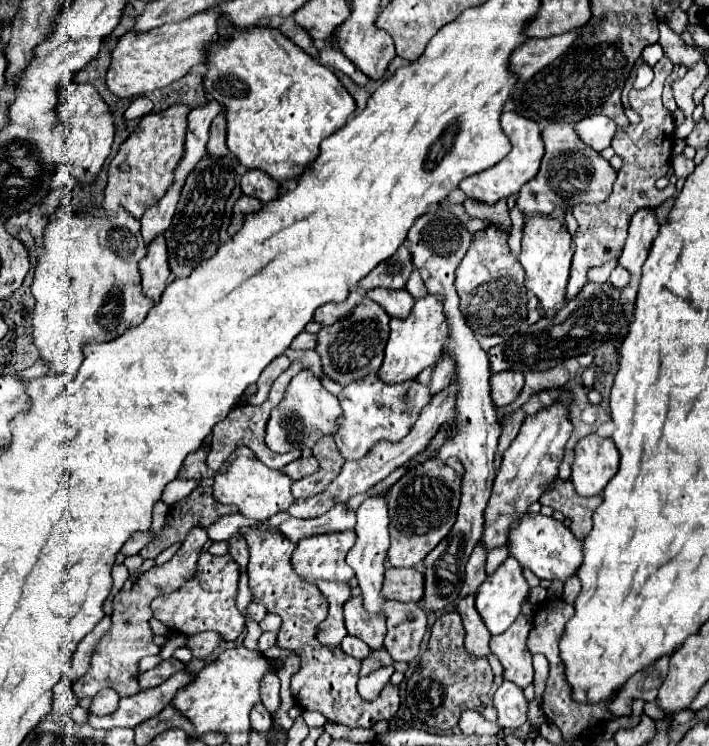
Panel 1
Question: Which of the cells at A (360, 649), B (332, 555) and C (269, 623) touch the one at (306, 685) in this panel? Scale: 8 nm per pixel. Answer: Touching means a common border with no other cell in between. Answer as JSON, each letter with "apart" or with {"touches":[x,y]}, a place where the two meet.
{"A":{"touches":[348,654]},"B":{"touches":[294,568]},"C":{"touches":[280,619]}}

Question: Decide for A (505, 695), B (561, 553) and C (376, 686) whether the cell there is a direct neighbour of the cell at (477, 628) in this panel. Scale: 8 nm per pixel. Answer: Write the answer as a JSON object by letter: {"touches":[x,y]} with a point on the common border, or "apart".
{"A":"apart","B":"apart","C":"apart"}

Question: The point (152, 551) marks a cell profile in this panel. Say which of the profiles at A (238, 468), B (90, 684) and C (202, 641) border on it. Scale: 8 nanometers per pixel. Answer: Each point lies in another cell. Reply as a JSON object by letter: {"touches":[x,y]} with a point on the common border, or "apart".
{"A":{"touches":[227,504]},"B":{"touches":[190,530]},"C":"apart"}

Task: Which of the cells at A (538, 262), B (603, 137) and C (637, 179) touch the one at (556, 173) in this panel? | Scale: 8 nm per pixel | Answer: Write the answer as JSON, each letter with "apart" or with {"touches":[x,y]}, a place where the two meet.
{"A":{"touches":[538,213]},"B":{"touches":[583,141]},"C":{"touches":[601,201]}}

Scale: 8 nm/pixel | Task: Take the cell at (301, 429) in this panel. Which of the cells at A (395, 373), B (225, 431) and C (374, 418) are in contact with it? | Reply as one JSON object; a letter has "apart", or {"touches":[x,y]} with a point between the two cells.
{"A":"apart","B":{"touches":[266,424]},"C":{"touches":[338,416]}}

